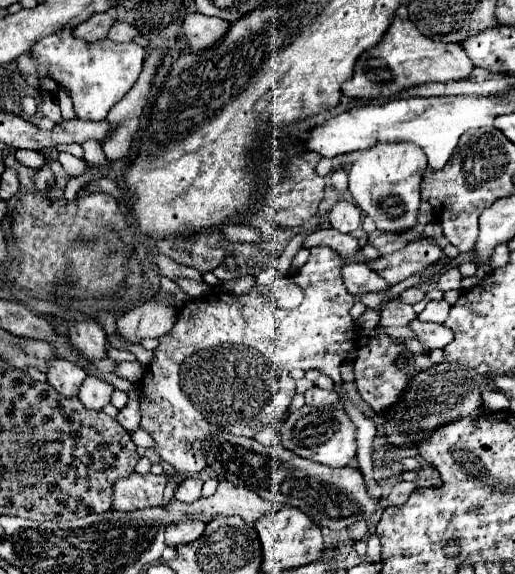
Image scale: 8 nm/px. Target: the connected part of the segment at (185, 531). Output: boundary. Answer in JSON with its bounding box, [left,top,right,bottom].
[165,517,205,547]

